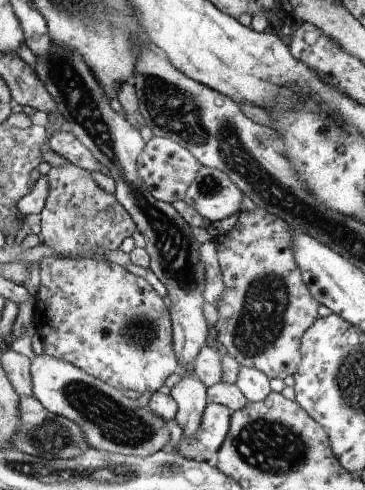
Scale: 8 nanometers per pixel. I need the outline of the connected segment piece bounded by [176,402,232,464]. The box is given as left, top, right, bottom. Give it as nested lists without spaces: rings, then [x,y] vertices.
[[[207,403],[199,433],[194,437],[182,438],[176,452],[189,459],[213,463],[218,450],[222,448],[227,438],[231,416],[232,411],[227,406],[220,403]]]

